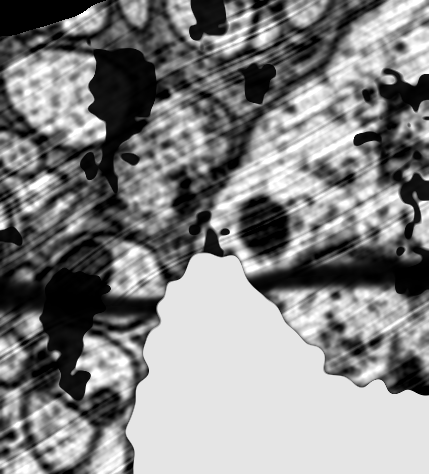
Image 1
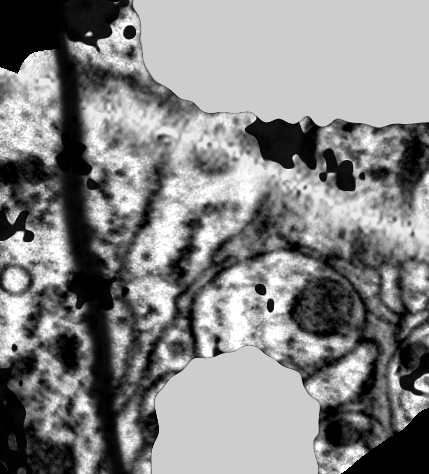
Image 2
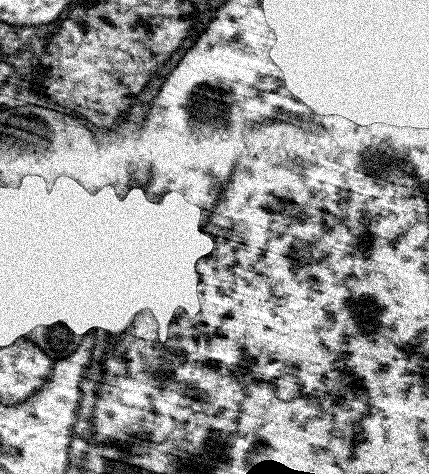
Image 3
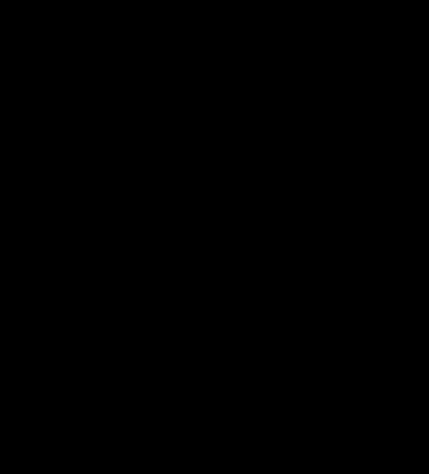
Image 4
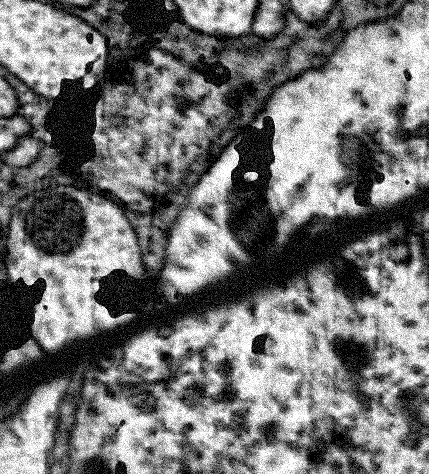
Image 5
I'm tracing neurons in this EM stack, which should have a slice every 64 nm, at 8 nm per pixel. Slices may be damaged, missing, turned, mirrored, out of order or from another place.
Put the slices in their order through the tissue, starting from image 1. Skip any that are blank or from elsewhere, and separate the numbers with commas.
1, 2, 3, 5

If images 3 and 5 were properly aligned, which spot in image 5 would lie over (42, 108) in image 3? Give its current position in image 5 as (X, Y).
(75, 187)

